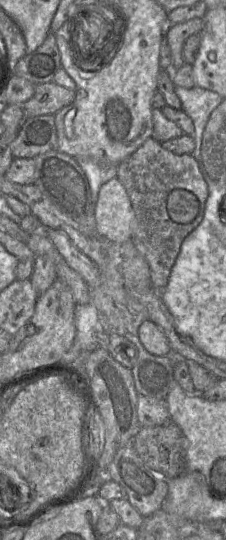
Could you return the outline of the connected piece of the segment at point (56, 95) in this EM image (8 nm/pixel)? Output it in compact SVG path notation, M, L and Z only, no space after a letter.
M54 81L35 85L34 95L23 103L27 116L55 114L75 99L75 91L60 86Z

